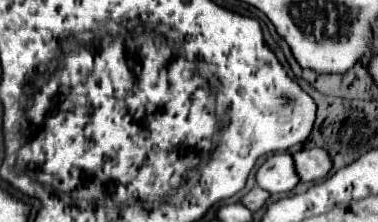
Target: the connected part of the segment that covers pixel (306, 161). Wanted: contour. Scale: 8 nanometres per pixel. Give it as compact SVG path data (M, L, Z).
M302 149L294 153L292 159L300 181L324 179L332 167L332 161L324 149Z

